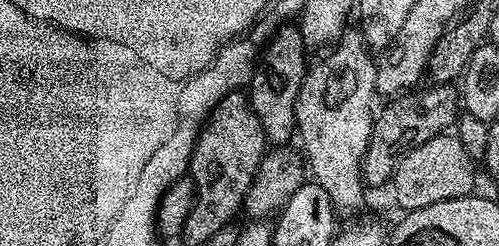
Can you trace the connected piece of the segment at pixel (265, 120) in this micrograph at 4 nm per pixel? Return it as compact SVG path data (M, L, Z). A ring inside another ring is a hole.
M287 23L275 30L274 36L266 43L255 66L248 86L248 100L256 111L267 142L274 147L289 144L295 136L295 105L300 87L306 77L308 60L299 26ZM291 139L291 141L289 141Z

